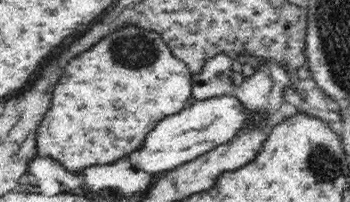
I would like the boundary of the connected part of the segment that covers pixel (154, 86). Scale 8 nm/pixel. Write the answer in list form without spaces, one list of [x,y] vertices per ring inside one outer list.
[[[137,25],[124,29],[66,65],[54,103],[38,128],[37,155],[56,159],[70,173],[82,173],[90,165],[110,165],[138,151],[158,121],[189,105],[193,75],[187,65],[170,55],[158,35],[138,31]]]

